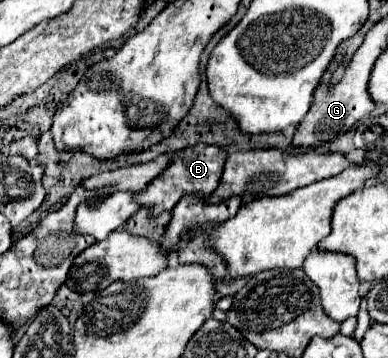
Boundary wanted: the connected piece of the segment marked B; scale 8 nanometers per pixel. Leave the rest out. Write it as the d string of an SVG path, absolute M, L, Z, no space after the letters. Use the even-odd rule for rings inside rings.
M199 143L193 147L187 147L179 153L175 153L175 161L165 169L165 173L161 173L155 181L151 181L151 185L147 185L147 189L143 193L137 193L137 201L141 205L151 205L153 215L161 215L163 211L171 211L179 203L179 199L185 197L187 193L197 191L199 195L207 197L219 185L225 159L227 159L225 149L219 149L215 145Z

